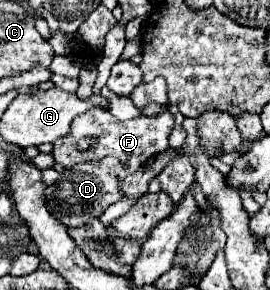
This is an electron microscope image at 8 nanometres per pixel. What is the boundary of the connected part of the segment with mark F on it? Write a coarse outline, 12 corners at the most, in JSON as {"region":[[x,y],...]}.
{"region":[[93,107],[53,143],[65,169],[111,159],[121,181],[169,149],[175,121]]}

